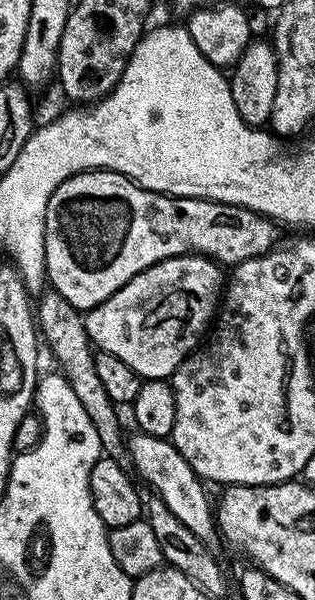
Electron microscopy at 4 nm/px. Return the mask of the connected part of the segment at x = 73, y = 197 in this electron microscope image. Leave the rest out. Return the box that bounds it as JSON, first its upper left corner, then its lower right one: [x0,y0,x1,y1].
[45,169,279,311]

